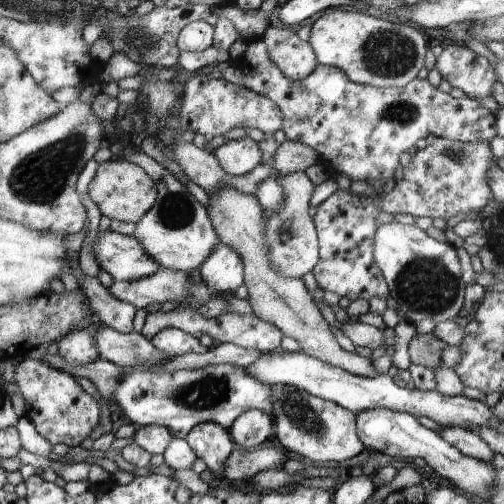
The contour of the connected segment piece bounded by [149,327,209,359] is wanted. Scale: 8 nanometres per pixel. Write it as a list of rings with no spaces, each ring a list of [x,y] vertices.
[[[172,327],[158,331],[158,334],[149,341],[170,359],[188,353],[205,353],[209,349],[202,346],[197,337],[184,332],[182,329]]]

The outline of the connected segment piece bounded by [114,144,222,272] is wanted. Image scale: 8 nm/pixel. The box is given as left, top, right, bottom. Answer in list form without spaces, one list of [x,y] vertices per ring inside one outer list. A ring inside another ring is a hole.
[[[122,145],[114,150],[114,157],[128,159],[141,165],[155,181],[157,181],[158,199],[154,206],[136,223],[134,236],[144,245],[145,249],[161,267],[175,271],[192,272],[198,269],[222,243],[212,225],[208,209],[187,188],[157,160],[144,152]],[[123,150],[128,155],[121,156]]]

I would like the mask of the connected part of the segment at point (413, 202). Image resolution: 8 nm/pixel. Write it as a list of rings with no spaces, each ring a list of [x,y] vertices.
[[[438,137],[433,144],[427,144],[411,156],[410,165],[403,168],[402,179],[384,194],[381,210],[392,215],[430,216],[445,221],[457,214],[481,212],[493,198],[487,179],[492,165],[497,165],[497,156],[491,151],[488,141],[461,143],[449,137]]]

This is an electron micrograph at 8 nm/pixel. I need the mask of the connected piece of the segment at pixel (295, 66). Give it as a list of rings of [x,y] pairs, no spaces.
[[[271,23],[262,40],[269,45],[270,56],[290,80],[299,81],[312,75],[319,65],[308,41],[298,37],[290,27]]]

